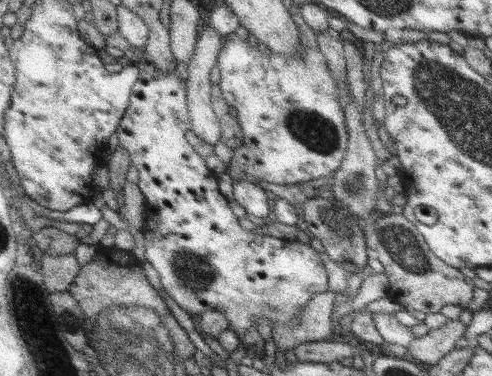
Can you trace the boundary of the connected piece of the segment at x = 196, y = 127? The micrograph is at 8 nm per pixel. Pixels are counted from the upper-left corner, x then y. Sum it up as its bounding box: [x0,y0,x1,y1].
[184,24,220,145]

